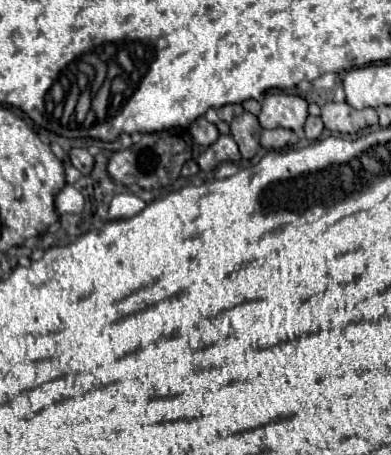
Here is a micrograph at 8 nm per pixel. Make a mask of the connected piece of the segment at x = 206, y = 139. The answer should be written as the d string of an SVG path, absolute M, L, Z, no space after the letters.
M205 117L195 119L195 121L191 123L189 131L191 131L193 141L195 141L197 145L201 145L201 147L209 147L209 145L211 145L213 141L217 141L217 137L219 137L217 127L215 127L213 123L209 123Z

